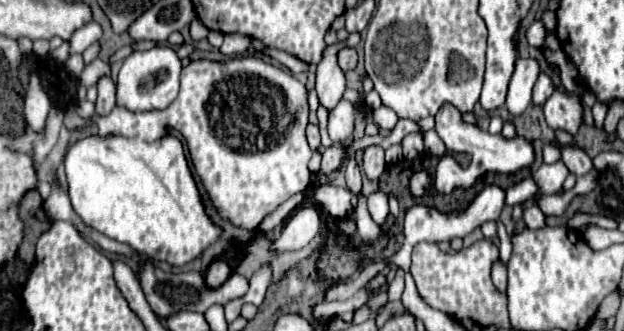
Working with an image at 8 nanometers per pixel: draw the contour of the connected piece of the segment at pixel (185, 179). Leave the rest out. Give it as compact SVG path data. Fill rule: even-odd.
M166 135L156 143L126 137L80 139L66 155L66 175L74 179L70 181L72 207L86 225L110 239L130 245L144 255L150 255L154 261L168 261L172 267L182 267L220 237L220 229L204 213L204 205L200 201L196 181L188 169L182 143L174 135ZM76 185L92 185L96 189L76 189Z

